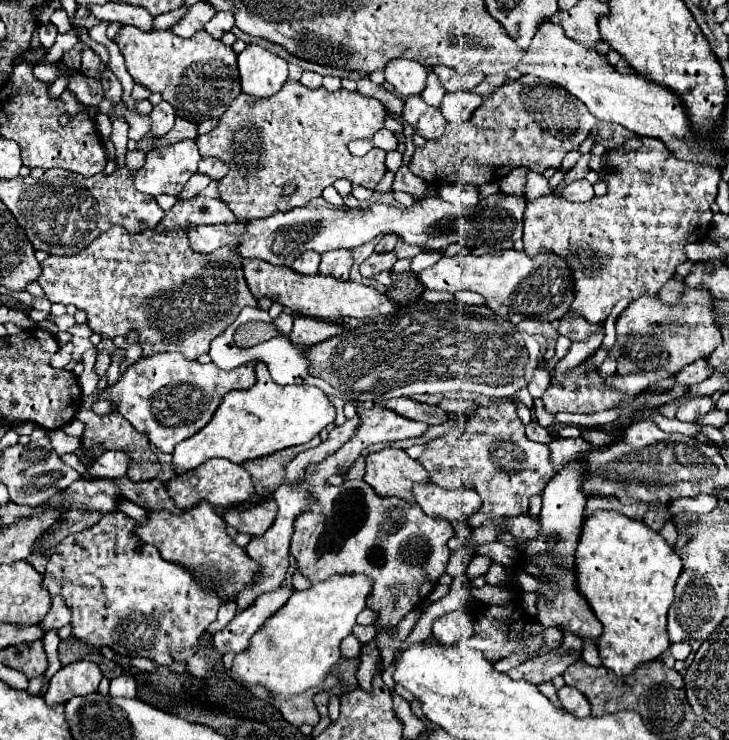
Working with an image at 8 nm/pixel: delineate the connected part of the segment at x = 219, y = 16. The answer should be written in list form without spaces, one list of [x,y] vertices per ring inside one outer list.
[[[217,12],[207,24],[205,24],[205,30],[215,38],[215,40],[221,40],[221,36],[225,32],[231,32],[235,20],[233,20],[233,14],[231,12]]]

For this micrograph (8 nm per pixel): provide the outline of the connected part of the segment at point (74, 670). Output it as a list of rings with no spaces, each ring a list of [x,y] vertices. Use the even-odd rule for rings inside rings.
[[[81,660],[73,662],[69,666],[63,666],[49,682],[49,690],[45,694],[45,702],[49,706],[53,704],[65,704],[73,696],[87,696],[93,694],[101,682],[103,674],[97,664]]]

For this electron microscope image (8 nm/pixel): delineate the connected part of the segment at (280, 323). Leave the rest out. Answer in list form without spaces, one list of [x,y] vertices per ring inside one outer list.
[[[283,312],[283,314],[274,321],[274,325],[279,332],[283,332],[285,336],[289,336],[289,332],[291,332],[291,328],[293,328],[293,320],[295,320],[293,314]]]

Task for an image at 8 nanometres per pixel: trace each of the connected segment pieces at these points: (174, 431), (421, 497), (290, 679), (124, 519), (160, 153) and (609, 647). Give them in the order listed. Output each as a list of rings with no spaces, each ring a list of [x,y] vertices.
[[[163,352],[151,358],[137,360],[127,368],[113,388],[107,388],[99,394],[86,396],[81,405],[88,410],[95,400],[117,398],[117,412],[125,416],[131,426],[145,434],[149,442],[161,452],[171,454],[173,448],[197,434],[215,414],[223,396],[231,390],[247,390],[255,384],[255,362],[247,362],[231,372],[211,364],[191,362],[179,352]]]
[[[433,482],[415,484],[413,496],[421,510],[437,520],[447,520],[449,524],[461,520],[469,524],[469,516],[473,516],[481,508],[481,498],[473,488],[463,490],[443,490]]]
[[[349,574],[349,576],[331,576],[329,580],[313,584],[309,590],[293,592],[293,598],[287,600],[265,624],[263,628],[251,638],[251,644],[245,652],[237,654],[233,660],[233,672],[247,684],[261,684],[267,690],[279,694],[281,698],[297,696],[317,684],[323,682],[325,676],[329,676],[329,670],[339,660],[341,652],[341,640],[347,638],[355,626],[357,614],[367,606],[369,592],[373,588],[373,580],[369,576],[361,574]]]
[[[123,512],[107,514],[95,524],[79,534],[67,536],[49,556],[47,568],[43,572],[43,588],[49,594],[59,594],[65,604],[69,604],[71,616],[71,636],[93,648],[109,646],[115,654],[129,658],[151,658],[159,666],[171,666],[181,652],[199,650],[199,636],[215,620],[221,600],[215,594],[205,592],[191,572],[161,558],[159,550],[145,544],[135,534],[137,522]]]
[[[183,140],[161,150],[147,152],[145,166],[135,174],[135,188],[149,196],[177,196],[187,180],[197,172],[199,148],[195,140]]]
[[[605,510],[585,520],[575,550],[575,584],[603,624],[597,650],[603,666],[617,678],[633,674],[637,666],[657,660],[667,650],[667,610],[681,568],[683,562],[673,548],[643,522]]]

